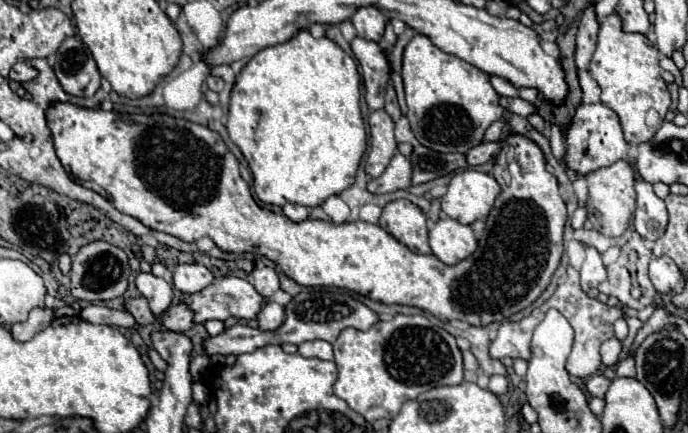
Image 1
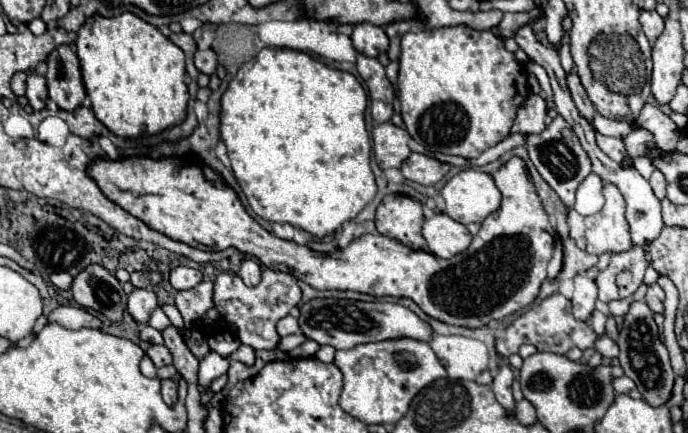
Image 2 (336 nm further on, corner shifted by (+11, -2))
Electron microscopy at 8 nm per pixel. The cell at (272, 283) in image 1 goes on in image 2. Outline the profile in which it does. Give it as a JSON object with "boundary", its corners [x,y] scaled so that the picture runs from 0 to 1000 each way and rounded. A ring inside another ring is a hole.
{"boundary":[[[352,600],[346,637],[358,661],[372,661],[378,651],[378,610],[369,600]]]}

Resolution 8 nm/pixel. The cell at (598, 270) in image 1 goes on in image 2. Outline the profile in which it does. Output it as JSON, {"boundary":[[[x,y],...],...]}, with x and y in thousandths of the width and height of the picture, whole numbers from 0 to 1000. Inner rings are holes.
{"boundary":[[[843,633],[834,642],[834,684],[831,684],[831,707],[834,707],[834,730],[840,739],[858,739],[866,702],[866,656],[858,637]]]}

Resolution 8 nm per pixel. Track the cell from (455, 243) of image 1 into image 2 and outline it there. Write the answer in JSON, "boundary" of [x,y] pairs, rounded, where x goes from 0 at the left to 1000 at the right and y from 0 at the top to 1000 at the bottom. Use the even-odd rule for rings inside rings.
{"boundary":[[[631,494],[625,508],[619,508],[613,545],[619,550],[622,577],[637,596],[657,596],[674,582],[686,559],[680,527],[648,494]]]}

